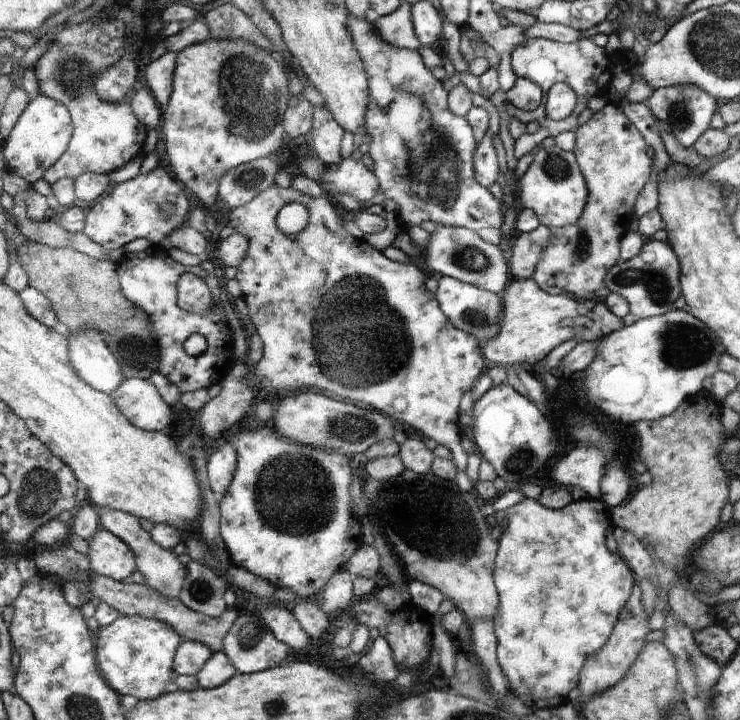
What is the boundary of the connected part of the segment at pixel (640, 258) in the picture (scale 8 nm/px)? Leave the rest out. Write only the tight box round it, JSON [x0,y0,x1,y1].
[605,239,681,319]

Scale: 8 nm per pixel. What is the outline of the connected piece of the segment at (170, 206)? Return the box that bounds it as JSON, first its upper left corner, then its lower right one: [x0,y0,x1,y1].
[83,167,190,251]

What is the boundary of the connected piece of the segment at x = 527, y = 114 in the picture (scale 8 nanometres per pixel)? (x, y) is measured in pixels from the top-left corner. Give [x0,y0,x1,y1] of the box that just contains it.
[504,38,613,137]

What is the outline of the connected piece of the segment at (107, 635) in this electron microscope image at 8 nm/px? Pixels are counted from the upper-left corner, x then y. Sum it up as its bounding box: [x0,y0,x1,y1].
[97,615,182,700]

